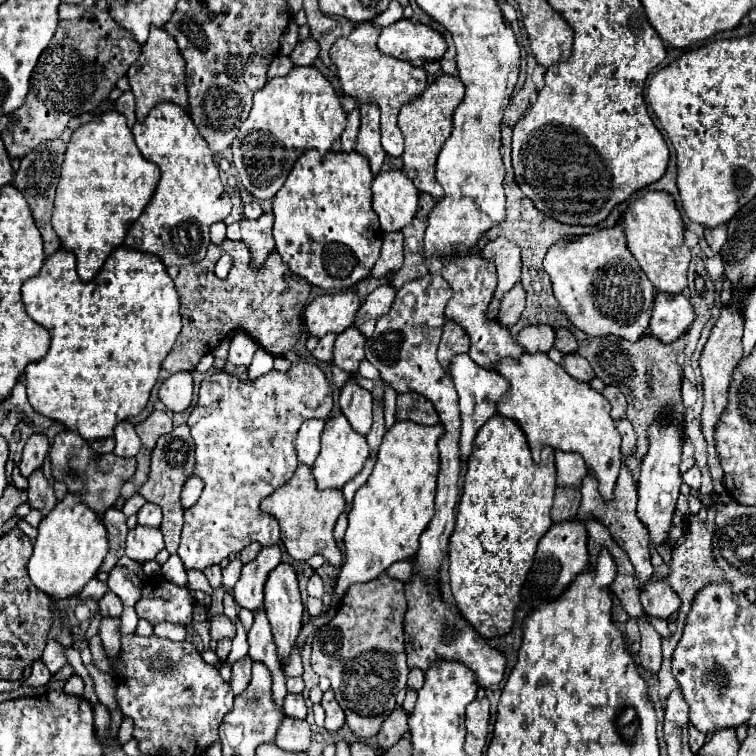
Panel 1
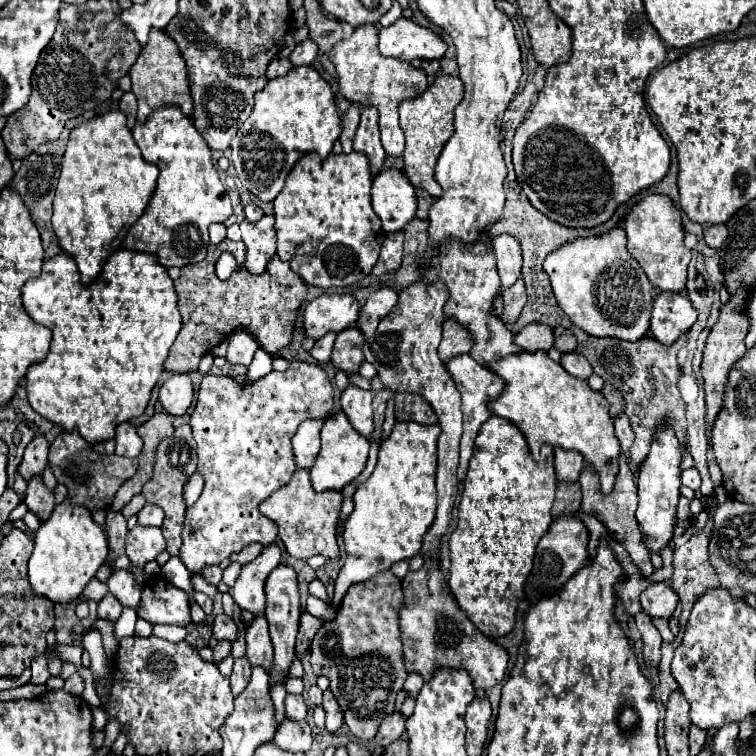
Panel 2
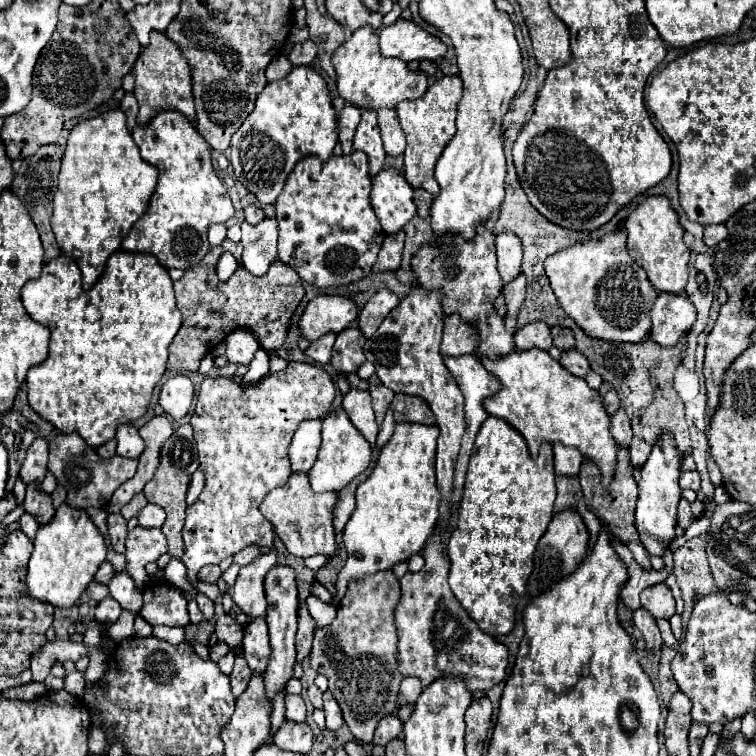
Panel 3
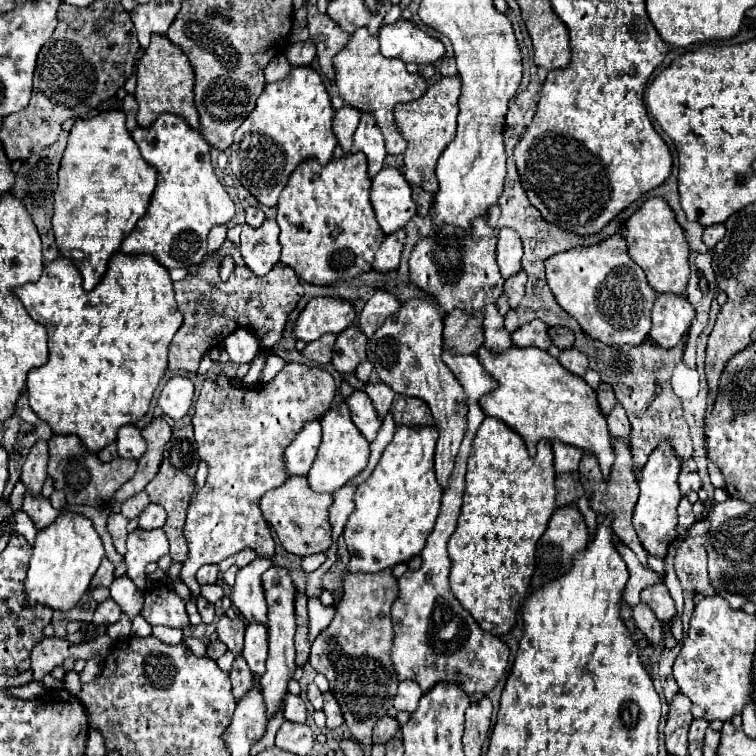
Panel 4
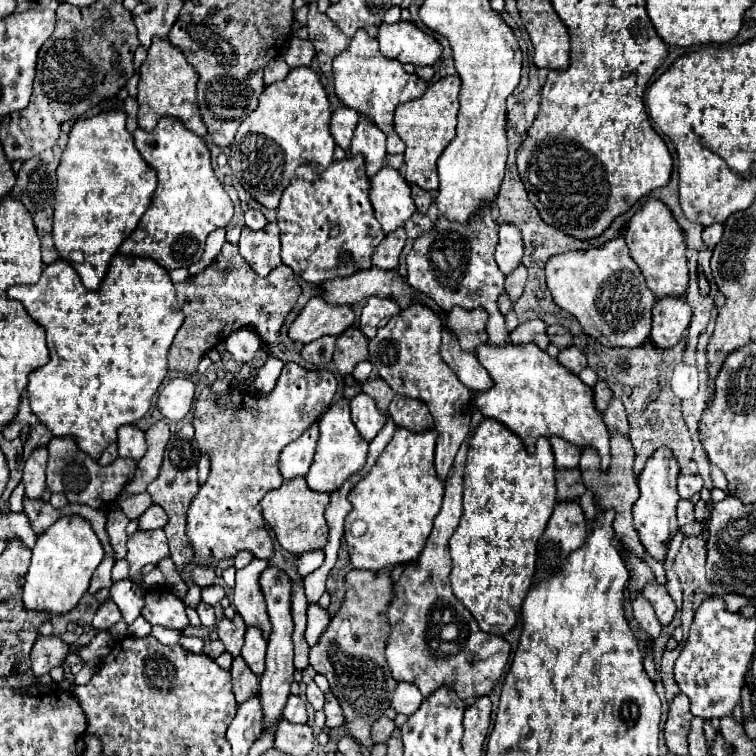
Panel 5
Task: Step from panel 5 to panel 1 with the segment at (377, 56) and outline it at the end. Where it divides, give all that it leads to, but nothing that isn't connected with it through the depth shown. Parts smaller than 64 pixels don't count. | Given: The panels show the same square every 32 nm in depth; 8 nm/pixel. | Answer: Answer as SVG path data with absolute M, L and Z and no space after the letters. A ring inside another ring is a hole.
M364 22L358 28L354 28L346 38L338 38L332 44L330 58L338 66L338 76L342 82L342 90L354 98L360 98L358 102L376 102L382 112L382 148L390 156L402 156L404 150L404 138L398 130L398 114L400 108L410 104L414 98L418 98L426 90L426 72L422 68L412 66L410 62L390 58L382 54L376 46L378 40L378 28L372 22Z

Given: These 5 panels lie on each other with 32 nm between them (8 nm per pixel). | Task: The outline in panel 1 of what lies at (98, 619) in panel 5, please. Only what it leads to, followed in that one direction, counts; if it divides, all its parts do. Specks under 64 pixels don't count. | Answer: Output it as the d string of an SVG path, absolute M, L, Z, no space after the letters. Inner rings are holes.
M106 592L104 598L98 602L102 616L120 616L122 614L122 600L114 592Z

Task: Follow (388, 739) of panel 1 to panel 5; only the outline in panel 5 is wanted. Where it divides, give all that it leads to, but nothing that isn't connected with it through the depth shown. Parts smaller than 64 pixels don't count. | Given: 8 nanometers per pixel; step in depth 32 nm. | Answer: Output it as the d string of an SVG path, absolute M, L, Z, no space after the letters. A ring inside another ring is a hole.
M382 716L382 718L376 720L376 724L372 726L372 740L374 740L374 742L386 742L386 740L392 736L394 730L396 730L394 720L390 720L388 716Z

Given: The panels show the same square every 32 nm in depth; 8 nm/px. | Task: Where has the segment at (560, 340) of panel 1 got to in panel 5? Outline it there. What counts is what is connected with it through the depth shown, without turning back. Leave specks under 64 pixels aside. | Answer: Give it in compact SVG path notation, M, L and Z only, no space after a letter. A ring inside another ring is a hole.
M548 326L546 332L548 332L548 336L550 336L550 342L552 342L554 346L558 346L560 350L572 346L572 334L570 334L568 328L564 328L564 326Z

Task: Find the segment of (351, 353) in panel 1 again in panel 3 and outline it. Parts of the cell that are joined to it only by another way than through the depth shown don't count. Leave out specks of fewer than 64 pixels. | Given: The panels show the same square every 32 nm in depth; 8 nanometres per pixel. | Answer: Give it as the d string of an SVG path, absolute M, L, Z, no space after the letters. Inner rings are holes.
M356 326L346 328L336 338L330 364L342 374L356 372L358 366L366 360L364 358L364 342L366 342L366 338Z

